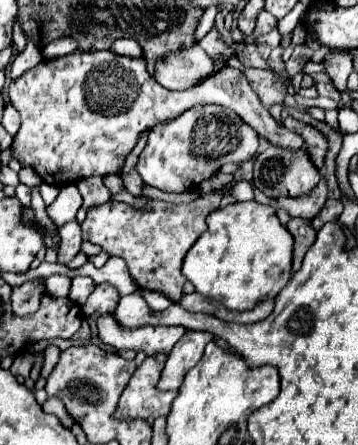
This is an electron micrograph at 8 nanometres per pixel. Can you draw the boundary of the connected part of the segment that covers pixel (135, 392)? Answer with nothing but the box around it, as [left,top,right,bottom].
[113,358,177,418]

